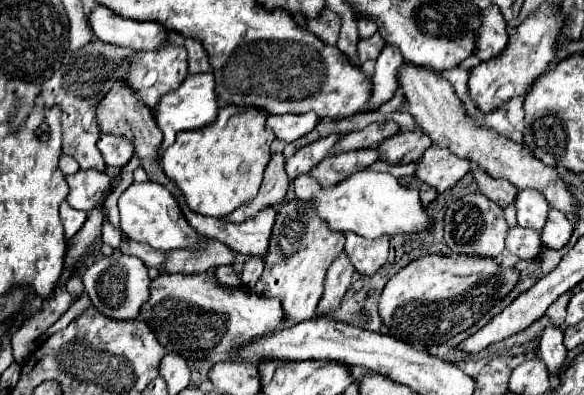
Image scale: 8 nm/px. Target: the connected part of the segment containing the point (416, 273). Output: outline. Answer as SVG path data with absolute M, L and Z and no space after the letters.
M426 254L412 260L388 280L378 304L382 318L380 332L418 350L444 344L474 326L494 304L508 296L518 282L520 272L514 266L504 268L494 258Z

